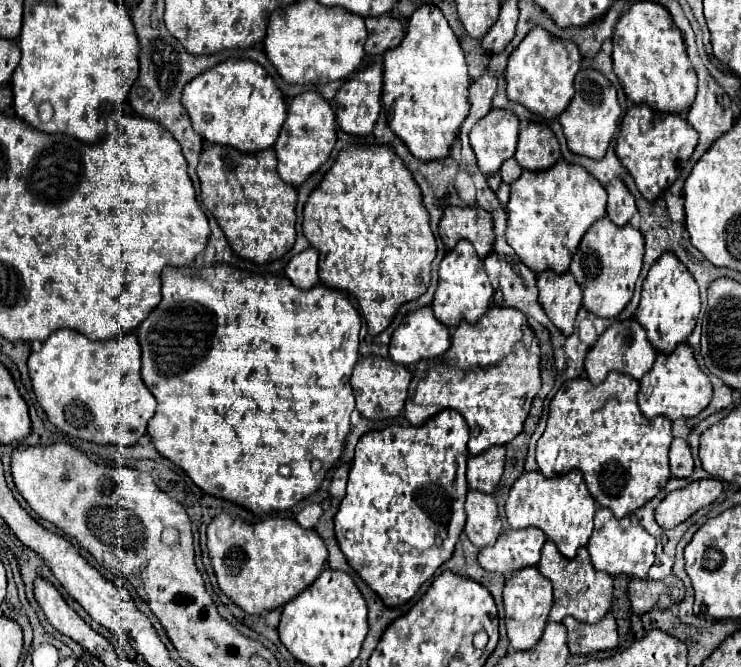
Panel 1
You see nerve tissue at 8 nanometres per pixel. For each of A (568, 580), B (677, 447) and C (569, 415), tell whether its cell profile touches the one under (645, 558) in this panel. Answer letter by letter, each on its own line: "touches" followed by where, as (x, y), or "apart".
A: touches (593, 564)
B: apart
C: touches (613, 513)

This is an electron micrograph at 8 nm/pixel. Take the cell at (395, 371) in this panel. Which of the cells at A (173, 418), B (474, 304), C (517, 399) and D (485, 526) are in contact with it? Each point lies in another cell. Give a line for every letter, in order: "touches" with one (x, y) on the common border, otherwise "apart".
A: touches (351, 385)
B: apart
C: touches (406, 393)
D: apart

